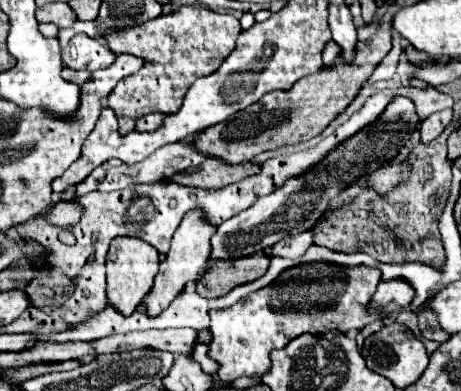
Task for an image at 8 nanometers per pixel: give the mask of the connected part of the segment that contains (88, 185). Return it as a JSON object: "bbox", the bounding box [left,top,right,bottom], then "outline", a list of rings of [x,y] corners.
{"bbox":[76,166,106,196],"outline":[[[98,166],[98,168],[96,168],[96,172],[92,172],[92,174],[82,182],[82,184],[78,184],[78,186],[76,186],[76,196],[82,196],[82,194],[88,194],[88,192],[96,190],[96,188],[98,188],[98,184],[104,180],[104,176],[106,176],[104,166]]]}

